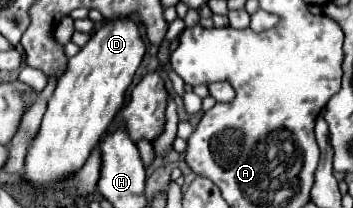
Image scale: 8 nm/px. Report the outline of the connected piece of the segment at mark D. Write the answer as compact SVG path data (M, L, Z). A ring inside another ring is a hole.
M113 18L93 30L91 40L67 62L67 70L59 76L41 128L25 158L25 178L35 188L55 184L85 164L113 116L123 106L125 90L129 88L143 54L145 38L139 24L131 18Z

